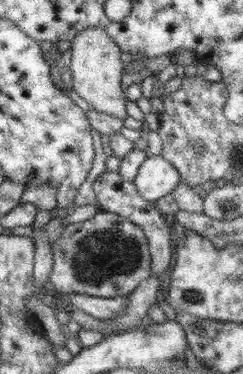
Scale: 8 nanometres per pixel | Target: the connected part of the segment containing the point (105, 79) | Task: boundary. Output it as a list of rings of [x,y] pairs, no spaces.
[[[85,28],[77,32],[70,41],[70,72],[72,90],[75,91],[93,110],[109,114],[123,121],[125,111],[124,90],[121,89],[121,76],[124,74],[125,55],[112,38],[101,28]]]

